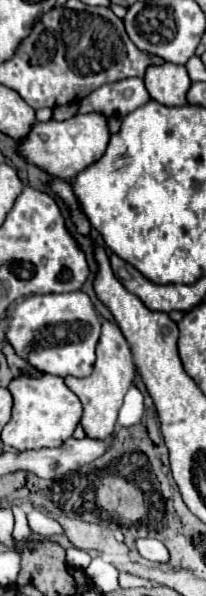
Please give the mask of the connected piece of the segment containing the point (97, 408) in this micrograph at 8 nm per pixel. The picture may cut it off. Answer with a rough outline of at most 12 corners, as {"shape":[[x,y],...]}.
{"shape":[[102,318],[94,372],[66,376],[90,438],[108,438],[132,386],[130,346]]}

